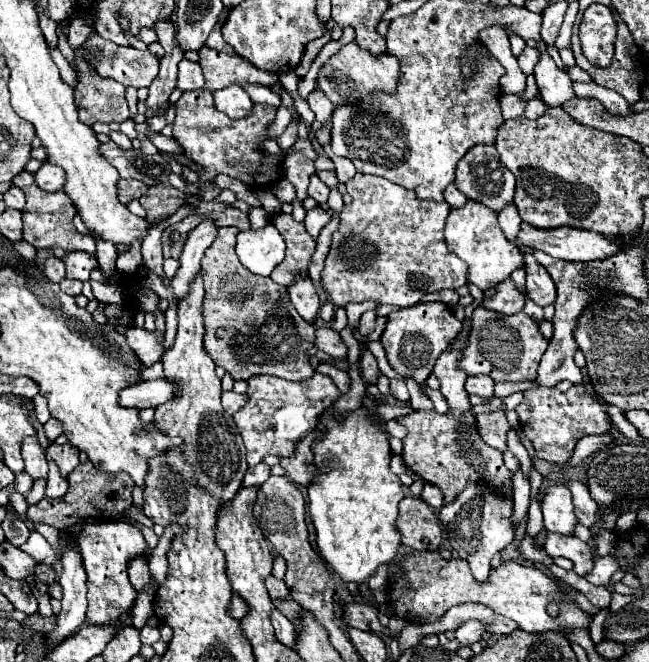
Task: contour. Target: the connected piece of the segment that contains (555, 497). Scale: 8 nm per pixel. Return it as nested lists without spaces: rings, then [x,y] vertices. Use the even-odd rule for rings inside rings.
[[[565,484],[549,486],[541,498],[541,510],[545,518],[545,528],[557,534],[573,536],[573,528],[577,524],[573,502],[569,496],[569,488]]]

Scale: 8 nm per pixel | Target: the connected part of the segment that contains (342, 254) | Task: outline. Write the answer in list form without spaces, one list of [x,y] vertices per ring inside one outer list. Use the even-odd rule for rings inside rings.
[[[355,174],[355,178],[345,182],[345,186],[353,202],[345,206],[341,212],[341,222],[337,232],[333,234],[331,250],[321,272],[321,282],[335,306],[377,300],[379,304],[395,304],[407,308],[415,306],[421,300],[421,296],[429,292],[445,288],[457,290],[459,286],[467,284],[465,264],[449,252],[444,238],[444,227],[450,212],[450,206],[445,204],[445,200],[419,200],[415,192],[397,186],[381,176]]]

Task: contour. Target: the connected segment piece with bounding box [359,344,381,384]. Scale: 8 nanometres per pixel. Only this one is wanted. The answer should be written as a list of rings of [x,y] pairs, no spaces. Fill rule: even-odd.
[[[363,344],[363,350],[361,350],[361,360],[359,360],[359,364],[361,364],[363,380],[369,382],[369,384],[375,384],[381,372],[379,372],[379,368],[377,368],[377,360],[375,360],[375,356],[367,350],[365,344]]]

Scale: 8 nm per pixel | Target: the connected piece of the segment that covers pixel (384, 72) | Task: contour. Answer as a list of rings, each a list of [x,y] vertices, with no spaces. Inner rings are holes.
[[[349,42],[323,64],[317,76],[317,84],[327,94],[327,98],[337,106],[337,104],[355,104],[363,96],[369,96],[375,88],[393,92],[397,78],[399,78],[399,60],[395,56],[387,52],[375,56],[365,48],[361,48],[357,42]]]

